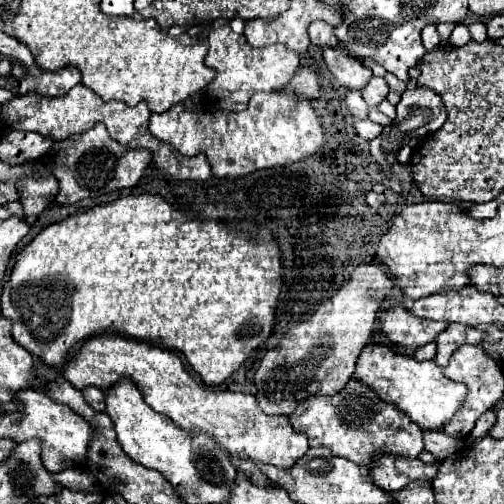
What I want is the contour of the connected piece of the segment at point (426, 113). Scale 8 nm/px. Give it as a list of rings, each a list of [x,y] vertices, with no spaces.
[[[415,88],[415,90],[405,90],[403,96],[401,96],[401,102],[397,104],[397,118],[383,128],[383,132],[371,140],[371,156],[375,158],[377,162],[377,168],[379,172],[383,172],[387,178],[391,176],[391,168],[397,164],[397,154],[399,150],[411,142],[413,138],[425,138],[429,136],[431,132],[439,130],[445,122],[445,106],[443,106],[443,100],[439,94],[435,94],[433,90],[427,90],[427,88]]]

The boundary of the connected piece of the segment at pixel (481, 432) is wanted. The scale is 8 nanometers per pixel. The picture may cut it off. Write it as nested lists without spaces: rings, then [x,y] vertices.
[[[489,408],[485,414],[481,414],[481,418],[475,422],[475,428],[471,430],[471,436],[475,440],[479,440],[481,436],[485,436],[495,424],[495,408]]]

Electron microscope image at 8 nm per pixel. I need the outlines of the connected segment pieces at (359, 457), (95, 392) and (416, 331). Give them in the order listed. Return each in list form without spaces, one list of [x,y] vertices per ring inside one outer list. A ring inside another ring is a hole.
[[[351,378],[345,388],[333,396],[313,396],[297,404],[289,422],[295,432],[307,436],[311,448],[327,446],[333,456],[347,458],[363,470],[371,470],[373,462],[385,454],[417,458],[423,452],[423,430],[393,404],[377,398],[375,390],[369,390],[369,386],[357,378]]]
[[[87,386],[87,388],[83,390],[83,396],[85,396],[87,404],[89,404],[93,410],[97,410],[97,412],[105,412],[105,394],[103,394],[99,388],[95,388],[95,386]]]
[[[395,304],[383,310],[379,326],[381,326],[381,334],[391,344],[413,350],[413,348],[421,348],[423,344],[433,342],[449,324],[417,318],[405,306]]]

